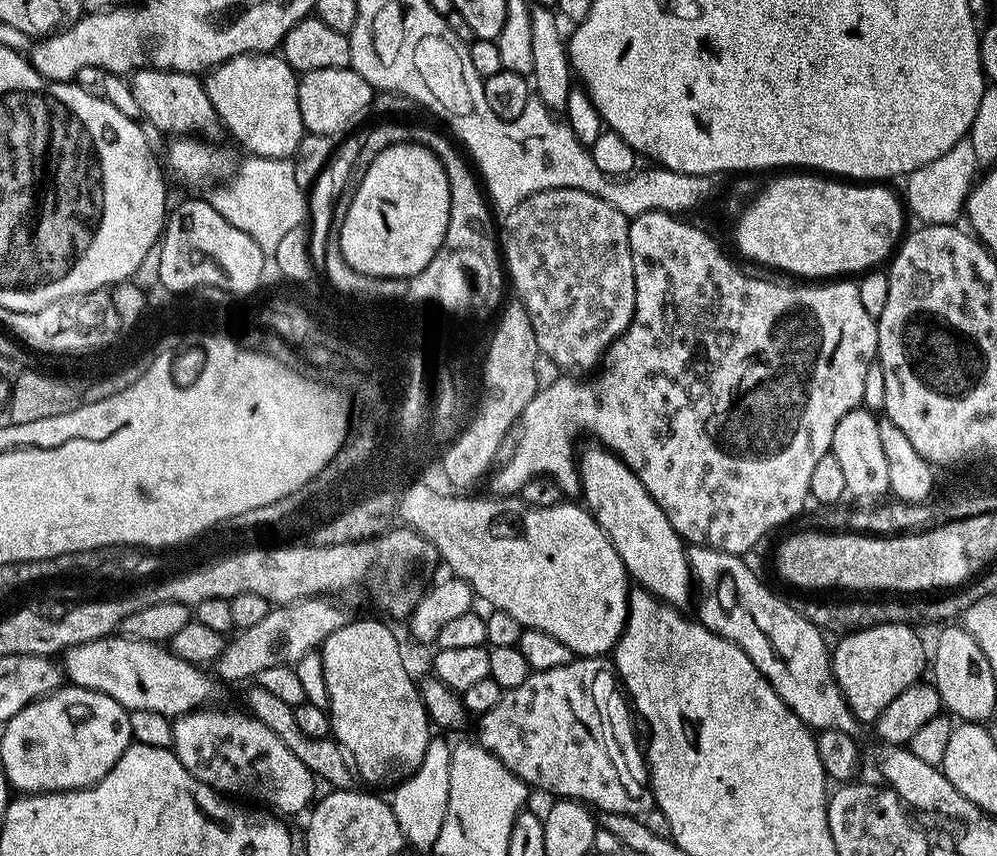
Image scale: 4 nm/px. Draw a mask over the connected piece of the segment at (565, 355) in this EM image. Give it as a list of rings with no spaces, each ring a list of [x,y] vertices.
[[[551,188],[530,194],[530,198],[526,198],[518,206],[514,206],[514,210],[507,213],[503,220],[502,256],[506,261],[506,272],[510,277],[511,287],[513,284],[517,294],[520,295],[517,296],[519,303],[523,304],[526,314],[530,314],[530,322],[534,326],[534,338],[540,347],[541,357],[549,356],[560,367],[560,370],[567,370],[572,374],[591,373],[603,361],[609,346],[627,330],[634,318],[636,291],[634,290],[634,262],[630,254],[630,238],[628,237],[629,217],[622,215],[610,202],[606,202],[594,194],[586,194],[580,188]]]

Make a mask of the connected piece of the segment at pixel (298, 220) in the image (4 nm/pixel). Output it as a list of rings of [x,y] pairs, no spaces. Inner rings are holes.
[[[245,155],[231,177],[215,185],[206,199],[214,210],[218,210],[218,214],[222,214],[222,218],[226,218],[226,222],[230,222],[230,226],[238,226],[242,234],[250,234],[250,238],[254,238],[266,254],[274,254],[284,235],[301,227],[306,220],[306,192],[294,178],[291,159]]]

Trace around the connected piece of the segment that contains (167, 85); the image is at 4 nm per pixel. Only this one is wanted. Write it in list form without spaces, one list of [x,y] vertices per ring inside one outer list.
[[[141,68],[130,76],[134,102],[138,102],[138,110],[143,119],[148,119],[160,132],[172,132],[176,136],[193,136],[203,138],[209,142],[221,139],[222,125],[220,115],[214,110],[210,98],[206,94],[201,77],[190,72],[165,72],[154,68]]]

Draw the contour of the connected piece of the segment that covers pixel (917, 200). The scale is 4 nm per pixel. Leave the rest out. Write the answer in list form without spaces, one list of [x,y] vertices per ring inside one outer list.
[[[970,139],[959,140],[942,158],[934,158],[934,162],[926,162],[926,166],[918,166],[918,170],[909,172],[906,177],[903,199],[906,208],[920,219],[921,225],[930,224],[956,224],[965,211],[968,195],[978,179],[978,170],[981,164],[975,154],[974,146]]]

